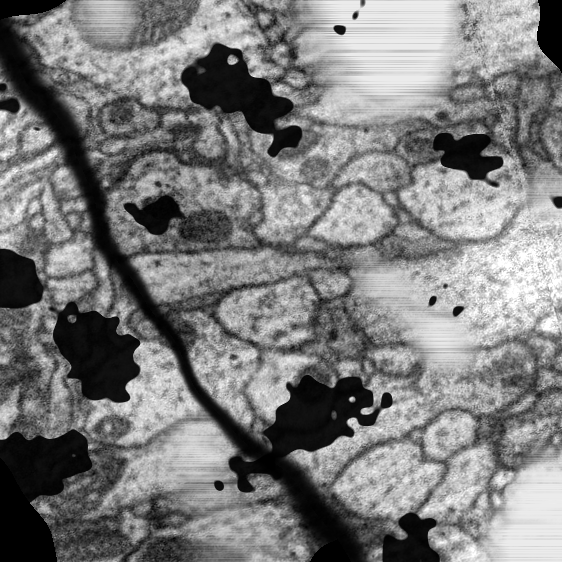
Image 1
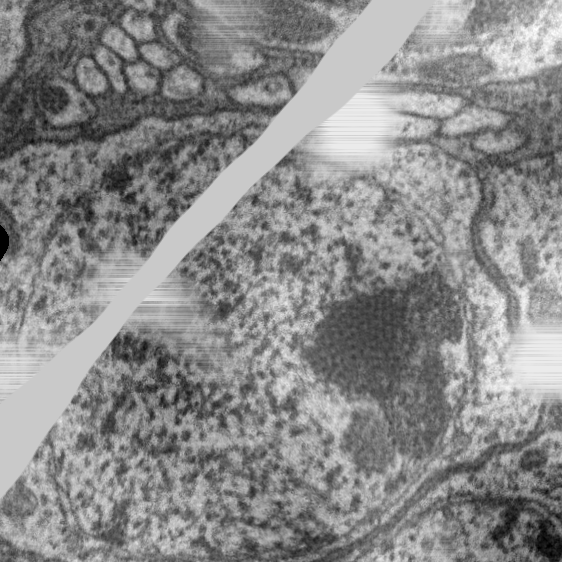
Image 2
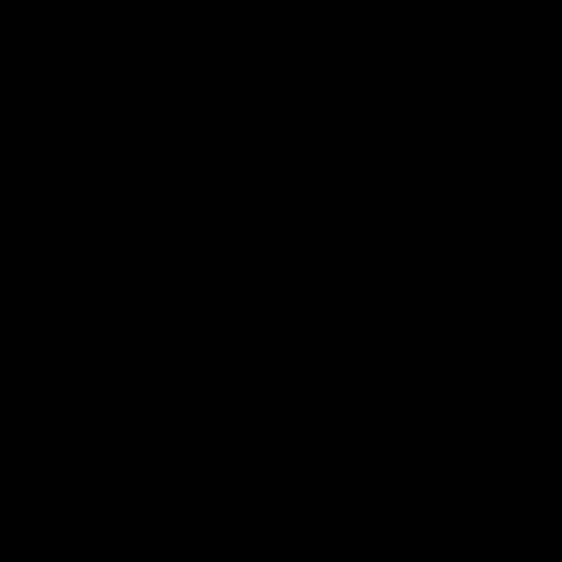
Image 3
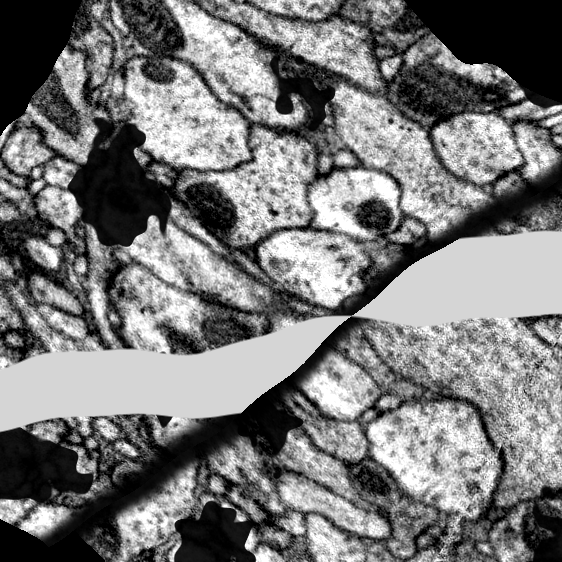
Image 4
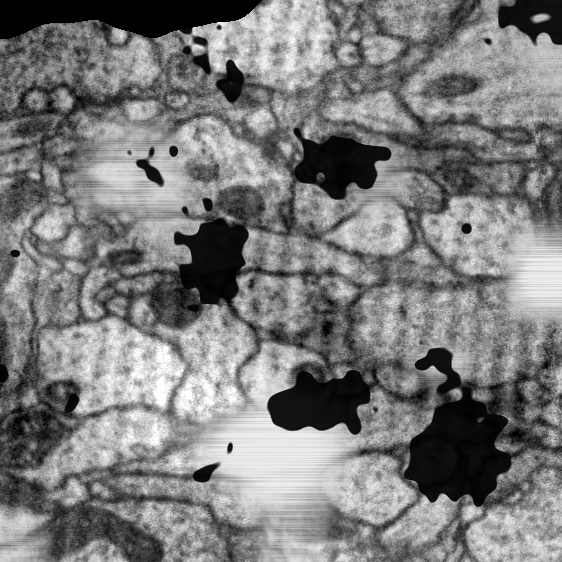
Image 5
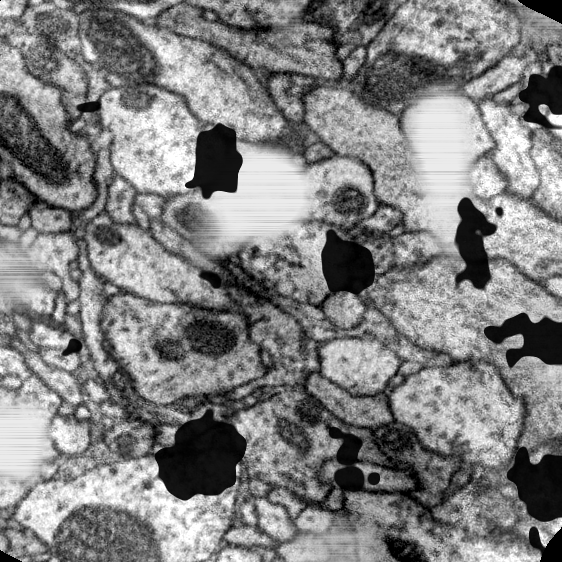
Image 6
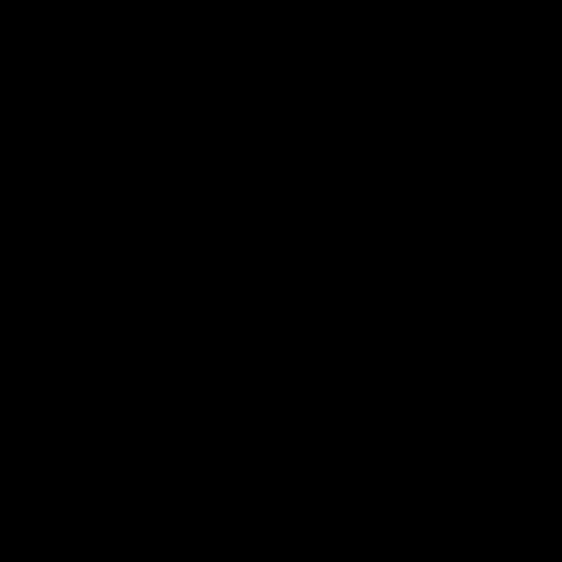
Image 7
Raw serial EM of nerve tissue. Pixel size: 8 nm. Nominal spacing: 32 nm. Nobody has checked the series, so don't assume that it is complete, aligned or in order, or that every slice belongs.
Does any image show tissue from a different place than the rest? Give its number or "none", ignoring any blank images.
2

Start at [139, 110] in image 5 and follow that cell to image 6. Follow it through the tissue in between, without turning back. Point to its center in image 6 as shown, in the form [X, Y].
[95, 391]

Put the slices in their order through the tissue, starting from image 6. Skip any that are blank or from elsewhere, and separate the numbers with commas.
6, 4, 1, 5

